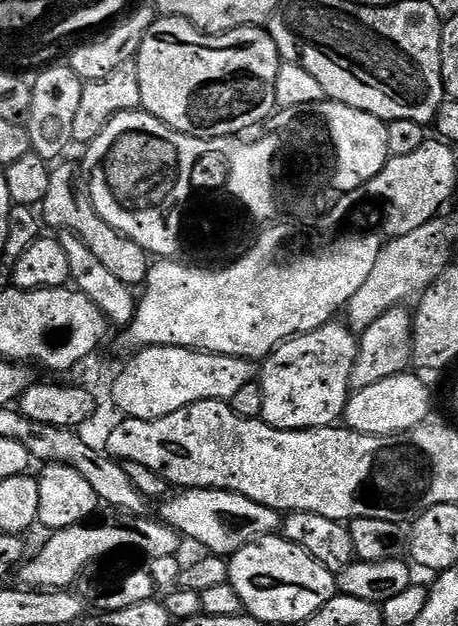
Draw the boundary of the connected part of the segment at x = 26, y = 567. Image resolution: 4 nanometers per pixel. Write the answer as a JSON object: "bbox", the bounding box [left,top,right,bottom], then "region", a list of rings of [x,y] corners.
{"bbox":[18,512,180,591],"region":[[[116,512],[115,517],[107,517],[100,525],[84,523],[74,525],[68,529],[56,529],[43,545],[43,550],[35,558],[24,560],[18,566],[18,584],[20,586],[39,590],[50,591],[53,589],[70,590],[78,582],[79,574],[93,564],[94,561],[115,555],[118,549],[140,549],[148,553],[148,558],[173,557],[180,551],[180,534],[176,533],[169,525],[163,524],[159,519],[150,521],[147,515],[138,513]]]}

